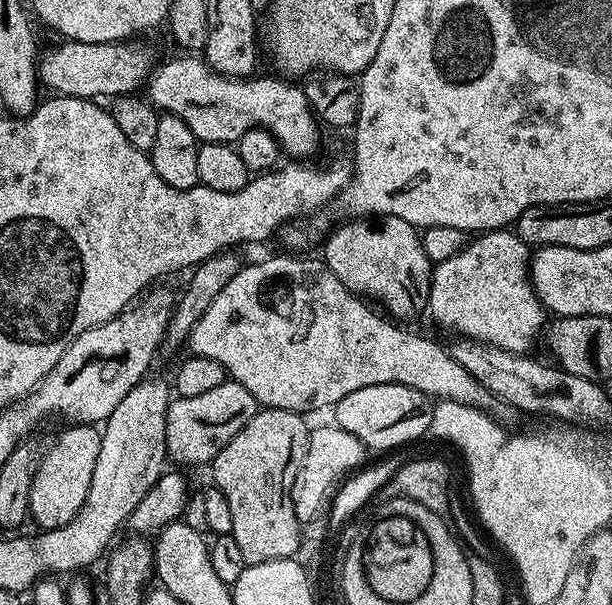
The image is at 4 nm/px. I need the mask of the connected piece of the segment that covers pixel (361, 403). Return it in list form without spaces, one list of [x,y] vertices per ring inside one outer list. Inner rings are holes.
[[[377,385],[376,387],[360,387],[360,391],[352,391],[352,395],[344,395],[340,403],[333,406],[333,420],[344,431],[356,435],[365,443],[367,450],[397,450],[397,445],[406,445],[417,437],[430,433],[430,424],[434,418],[434,405],[426,394],[412,387],[403,385]]]

